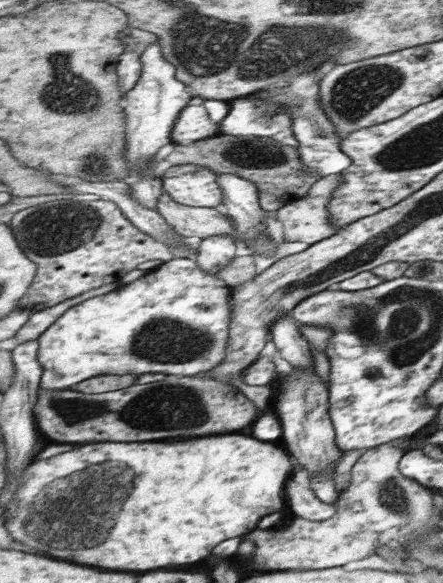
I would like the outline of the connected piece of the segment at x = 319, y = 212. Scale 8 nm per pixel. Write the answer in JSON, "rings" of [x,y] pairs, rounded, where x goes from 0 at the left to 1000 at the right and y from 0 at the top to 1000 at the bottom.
{"rings":[[[749,298],[713,309],[700,322],[700,329],[686,338],[643,348],[625,360],[623,374],[637,381],[641,408],[646,413],[686,413],[695,420],[727,413],[736,407],[747,405],[772,389],[754,389],[745,383],[745,365],[740,365],[740,343],[754,329],[754,322],[763,322],[772,316],[770,298]]]}

